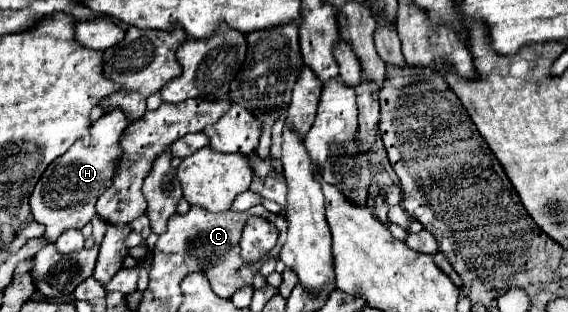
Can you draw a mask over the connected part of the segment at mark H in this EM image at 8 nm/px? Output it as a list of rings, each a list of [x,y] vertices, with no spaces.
[[[120,109],[104,113],[90,127],[90,143],[76,141],[64,155],[48,165],[30,197],[32,217],[46,227],[44,237],[48,243],[56,243],[62,231],[70,227],[82,229],[88,221],[92,221],[92,217],[96,215],[94,205],[102,195],[102,189],[110,187],[114,171],[122,159],[120,139],[130,123],[132,119],[128,119]]]

